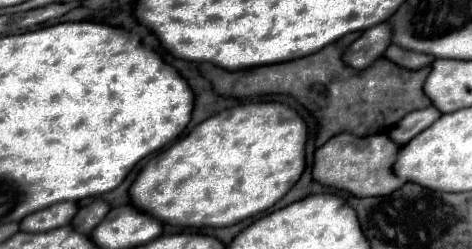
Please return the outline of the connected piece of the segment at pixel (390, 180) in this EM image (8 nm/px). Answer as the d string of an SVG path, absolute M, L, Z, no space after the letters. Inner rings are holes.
M338 133L314 151L312 179L324 187L346 191L358 199L390 195L404 185L404 181L396 177L390 169L396 157L396 151L398 151L398 145L386 135L356 137L352 133Z

